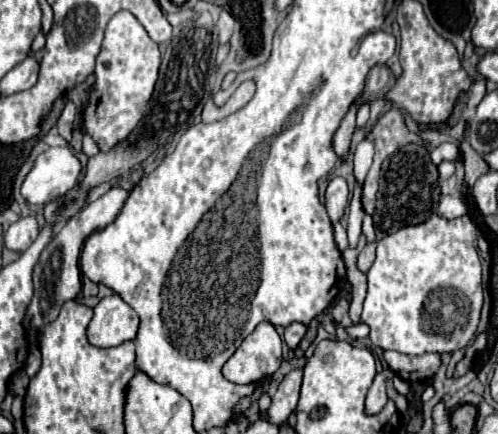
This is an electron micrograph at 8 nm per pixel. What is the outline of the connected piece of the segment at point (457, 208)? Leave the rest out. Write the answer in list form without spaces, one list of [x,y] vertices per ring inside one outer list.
[[[443,195],[441,201],[439,201],[439,209],[437,213],[445,219],[455,219],[455,217],[461,217],[467,213],[467,207],[463,203],[461,197],[455,197],[455,195]]]

